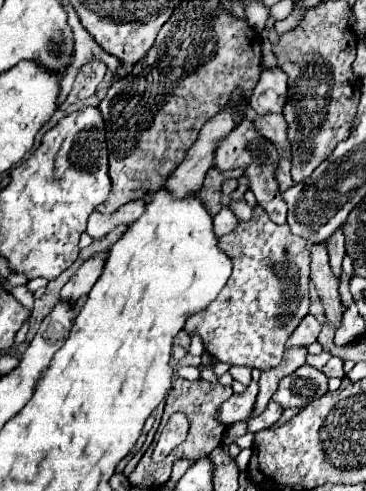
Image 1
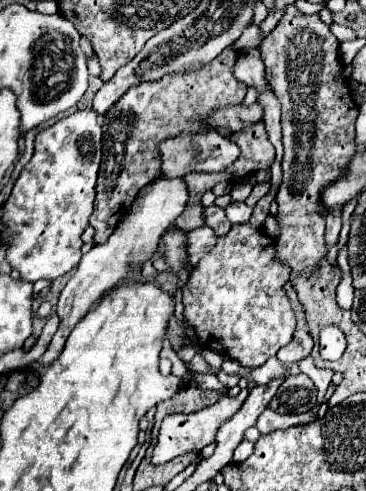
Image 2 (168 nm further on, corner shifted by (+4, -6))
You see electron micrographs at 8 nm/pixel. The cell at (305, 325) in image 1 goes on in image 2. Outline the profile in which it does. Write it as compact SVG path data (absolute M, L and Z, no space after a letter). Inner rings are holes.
M297 329L291 343L287 347L281 347L279 349L279 355L277 359L283 363L283 365L289 365L289 363L297 363L301 359L305 359L313 349L313 339L309 335L309 331L303 331L303 329Z

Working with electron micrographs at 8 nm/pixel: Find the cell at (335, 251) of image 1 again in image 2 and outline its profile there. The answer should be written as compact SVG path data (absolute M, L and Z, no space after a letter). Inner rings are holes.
M341 207L337 209L331 209L327 213L327 229L325 229L325 245L327 249L331 249L339 237L339 231L341 231Z

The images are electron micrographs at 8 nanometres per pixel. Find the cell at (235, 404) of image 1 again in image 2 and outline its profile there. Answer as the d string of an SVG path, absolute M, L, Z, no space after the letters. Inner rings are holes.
M241 389L241 393L237 397L221 397L215 405L211 407L205 407L201 411L195 411L195 413L189 413L189 415L167 415L161 423L161 429L159 429L159 441L157 441L157 447L153 449L153 457L151 457L151 463L153 465L161 465L161 463L167 463L171 461L173 457L181 455L181 453L187 453L187 451L201 451L205 445L213 443L219 427L231 419L231 415L235 415L239 411L239 407L243 405L243 401L247 399L249 395L249 389Z

